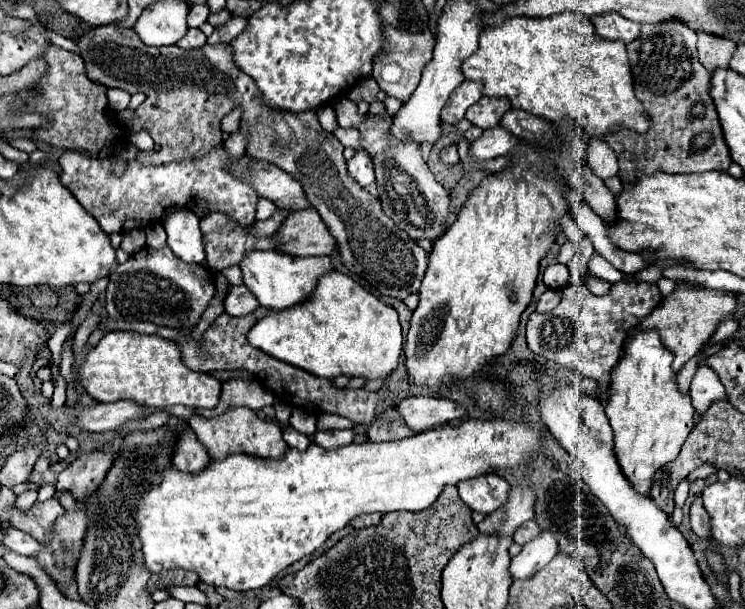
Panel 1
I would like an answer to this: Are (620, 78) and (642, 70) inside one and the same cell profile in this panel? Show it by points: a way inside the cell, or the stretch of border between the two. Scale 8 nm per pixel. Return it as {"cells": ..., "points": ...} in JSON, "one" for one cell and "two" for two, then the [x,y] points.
{"cells":"two","points":[[649,126],[648,116],[645,114],[641,102],[635,96],[634,80],[626,45]]}

